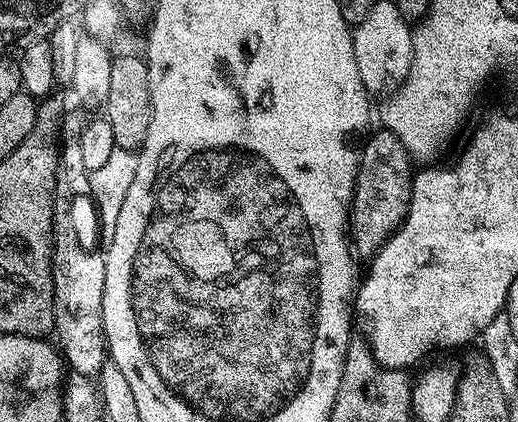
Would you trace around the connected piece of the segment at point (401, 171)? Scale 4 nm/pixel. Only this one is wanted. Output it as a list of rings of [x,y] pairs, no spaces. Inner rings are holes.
[[[386,130],[372,131],[368,135],[359,159],[359,174],[355,183],[355,201],[349,221],[353,235],[353,248],[360,257],[373,258],[403,225],[411,205],[413,190],[413,157],[397,134]]]

